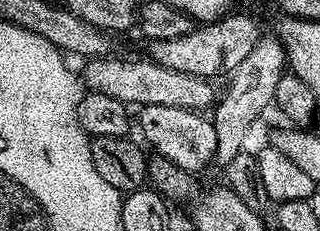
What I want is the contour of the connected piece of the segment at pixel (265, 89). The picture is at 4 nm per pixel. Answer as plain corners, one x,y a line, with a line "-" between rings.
263,36
252,49
248,59
240,63
233,73
229,74
225,82
226,94
221,94
216,108
212,113
212,120
216,127
216,139
218,144
214,147
213,160
219,161
219,166
224,167
236,155
243,152
246,136
250,133
250,124
265,111
274,105
274,96
276,95
276,83
280,83
282,74
287,72
288,62
286,60
286,48
277,36

